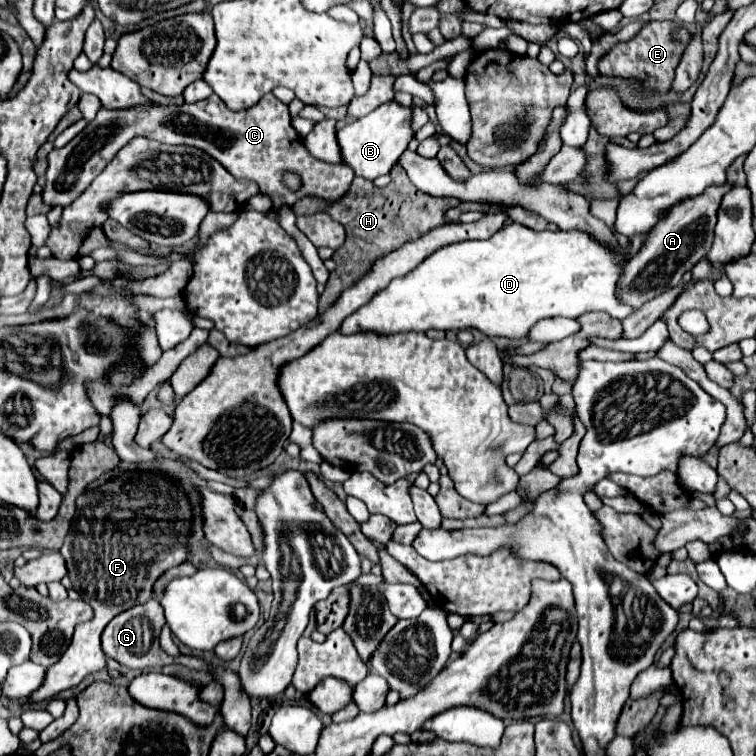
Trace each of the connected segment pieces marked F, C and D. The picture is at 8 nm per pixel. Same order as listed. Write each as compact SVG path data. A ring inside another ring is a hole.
M123 465L117 471L119 473L109 477L103 485L87 489L83 495L79 495L75 517L71 519L69 533L61 547L61 555L65 557L71 585L73 589L77 589L81 599L93 607L95 615L91 621L77 625L67 653L61 657L61 661L49 667L49 673L45 675L45 685L41 685L41 689L37 689L37 693L33 693L33 697L29 697L27 703L37 703L47 697L53 697L65 689L79 685L89 673L105 669L105 653L101 651L99 637L107 627L107 623L115 615L135 605L147 603L153 597L155 581L171 567L177 567L189 559L187 537L193 521L193 507L187 501L187 491L177 485L175 477L165 473L157 473L151 469L125 469Z
M273 93L263 95L261 101L247 111L231 111L217 95L211 95L205 101L183 105L137 105L129 109L101 107L95 119L89 121L73 141L69 141L63 149L53 149L49 153L43 201L47 205L71 205L105 169L109 161L107 157L115 157L115 153L137 135L165 145L191 145L205 151L217 159L233 177L255 181L259 185L259 193L271 197L275 211L281 205L293 205L295 201L309 195L321 197L329 203L337 201L349 191L349 185L355 177L349 165L325 163L307 151L291 125L289 107ZM287 171L301 175L303 187L299 191L291 191L283 185L281 179Z
M511 223L511 225L505 225L503 229L499 229L491 239L485 239L485 241L463 241L463 243L457 243L457 245L447 245L447 249L439 249L437 253L433 253L433 257L427 257L417 269L413 269L411 273L407 273L405 277L399 277L399 279L393 279L381 293L377 293L367 305L363 305L361 309L357 309L353 315L347 317L347 321L343 321L341 325L341 333L349 335L349 333L359 333L359 331L375 331L379 335L389 335L389 333L399 333L399 331L427 331L427 329L465 329L465 327L475 327L479 331L483 331L485 335L489 337L507 337L507 339L521 339L525 337L525 333L529 333L529 329L545 319L545 317L579 317L587 311L605 311L617 319L625 319L627 315L633 313L633 309L625 307L625 305L617 305L617 301L613 299L613 289L615 289L615 283L619 279L619 273L621 273L621 267L623 263L627 263L633 255L639 253L639 249L643 247L643 241L645 241L645 233L639 233L639 235L631 235L629 237L629 245L627 247L621 247L611 251L607 249L601 241L597 241L593 235L581 231L581 229L571 229L571 231L533 231L525 225L519 225L519 223Z

